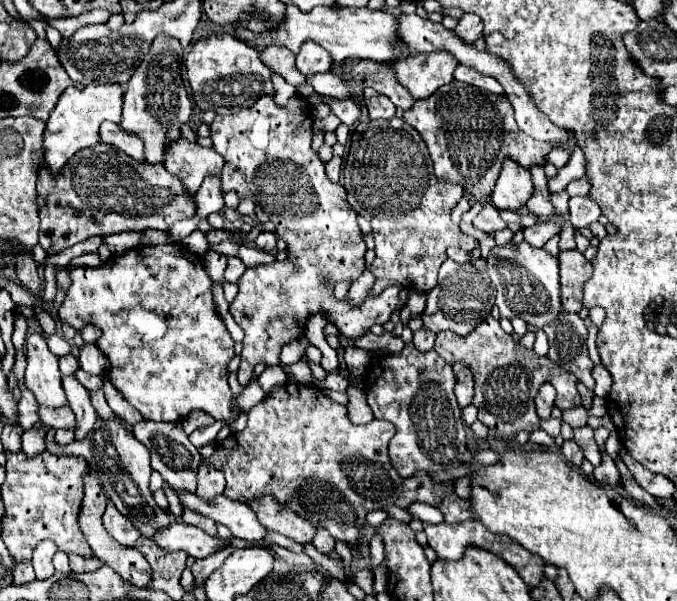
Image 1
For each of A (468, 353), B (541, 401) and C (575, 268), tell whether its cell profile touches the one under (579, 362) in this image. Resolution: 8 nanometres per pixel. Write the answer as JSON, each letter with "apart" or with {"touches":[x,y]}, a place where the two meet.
{"A":{"touches":[562,367]},"B":"apart","C":{"touches":[571,312]}}

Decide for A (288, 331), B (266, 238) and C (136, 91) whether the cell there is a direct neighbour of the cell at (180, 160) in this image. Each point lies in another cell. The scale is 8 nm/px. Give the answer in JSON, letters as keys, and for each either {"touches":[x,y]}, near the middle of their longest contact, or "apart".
{"A":{"touches":[222,158]},"B":"apart","C":{"touches":[168,147]}}

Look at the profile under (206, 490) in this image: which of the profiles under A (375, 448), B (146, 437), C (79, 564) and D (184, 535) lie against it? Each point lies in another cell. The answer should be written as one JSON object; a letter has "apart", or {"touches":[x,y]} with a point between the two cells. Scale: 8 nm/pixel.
{"A":{"touches":[221,471]},"B":{"touches":[196,474]},"C":"apart","D":"apart"}

